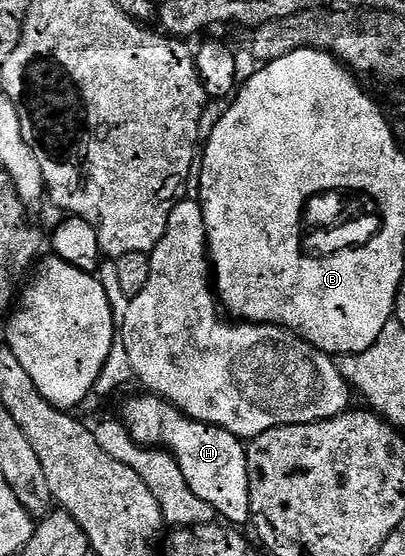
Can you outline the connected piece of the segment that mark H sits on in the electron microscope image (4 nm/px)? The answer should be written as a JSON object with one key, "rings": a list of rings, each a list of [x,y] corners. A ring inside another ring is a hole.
{"rings":[[[152,394],[133,396],[121,408],[119,419],[131,438],[142,448],[160,448],[175,458],[187,486],[201,499],[202,505],[214,508],[222,521],[233,526],[250,523],[251,494],[247,474],[246,445],[240,436],[213,424],[204,424],[183,415],[168,400]]]}

